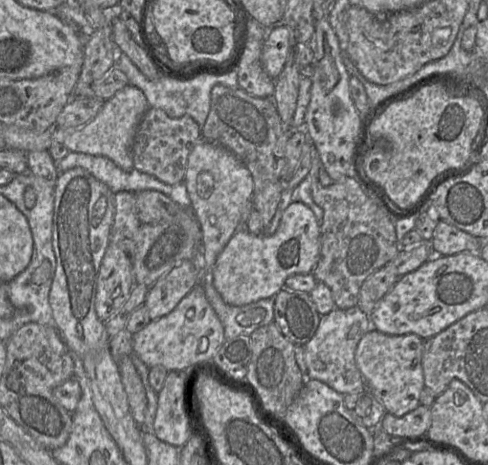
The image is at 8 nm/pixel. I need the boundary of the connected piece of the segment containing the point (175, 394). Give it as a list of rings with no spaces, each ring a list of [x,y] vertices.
[[[196,368],[171,371],[164,385],[158,392],[158,402],[152,433],[161,441],[181,448],[194,434],[199,434],[203,428],[201,418],[193,398],[193,387]]]

